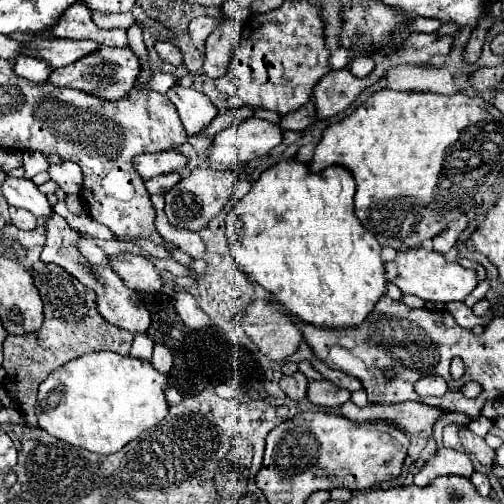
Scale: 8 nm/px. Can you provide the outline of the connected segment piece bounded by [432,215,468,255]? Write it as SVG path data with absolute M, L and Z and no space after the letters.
M462 215L456 223L450 223L450 227L446 227L440 235L436 235L436 239L432 239L434 251L438 251L438 253L442 253L442 255L448 253L448 251L456 245L456 241L458 241L460 233L466 229L466 225L468 225L466 215Z

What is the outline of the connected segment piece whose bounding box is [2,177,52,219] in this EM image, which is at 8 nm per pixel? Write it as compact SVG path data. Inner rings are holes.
M6 177L2 193L8 199L8 205L18 205L22 209L28 209L38 219L46 219L46 215L52 215L52 207L46 195L42 195L32 181Z

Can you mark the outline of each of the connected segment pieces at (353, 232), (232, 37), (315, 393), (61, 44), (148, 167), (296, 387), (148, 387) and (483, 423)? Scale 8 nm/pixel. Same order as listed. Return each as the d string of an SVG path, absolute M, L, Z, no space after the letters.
M296 159L280 161L260 175L252 189L226 217L226 237L230 241L236 269L272 293L270 303L282 305L288 315L302 323L330 329L358 327L386 295L380 243L376 243L374 235L356 219L354 191L354 177L344 167L328 167L310 175L308 167Z
M228 19L218 25L210 37L206 39L206 59L204 59L204 75L210 79L218 79L228 71L228 63L232 61L232 47L236 47L236 39L240 39L242 23L238 19Z
M322 379L322 381L312 381L308 385L308 399L310 403L318 405L318 407L340 407L342 403L350 401L350 391L346 389L338 389L332 381Z
M52 39L52 41L32 41L26 43L28 55L44 59L52 67L66 67L92 51L98 51L102 45L92 40Z
M176 149L160 151L160 153L144 153L144 155L136 155L134 159L134 167L144 181L156 175L180 171L182 167L186 167L186 163L188 163L188 157L184 157Z
M302 371L286 377L282 375L280 379L280 389L286 393L286 397L290 397L292 401L302 401L306 397L306 385L308 385L308 379Z
M110 351L82 355L40 383L36 403L38 427L86 451L98 455L116 453L168 415L168 403L164 399L166 383L168 377L160 375L148 361Z
M476 417L468 427L470 427L476 435L484 437L484 435L492 429L492 421L490 421L490 419L486 419L486 417Z

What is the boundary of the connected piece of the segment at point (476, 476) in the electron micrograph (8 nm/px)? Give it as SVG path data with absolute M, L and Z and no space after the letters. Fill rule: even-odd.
M475 471L471 477L471 481L476 487L477 491L484 497L489 496L491 492L491 485L486 473Z

